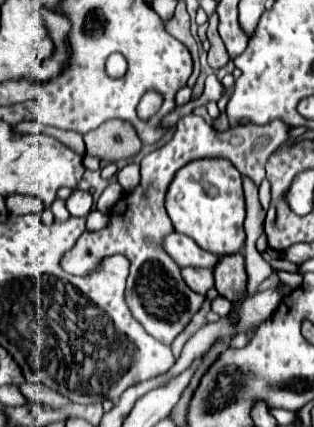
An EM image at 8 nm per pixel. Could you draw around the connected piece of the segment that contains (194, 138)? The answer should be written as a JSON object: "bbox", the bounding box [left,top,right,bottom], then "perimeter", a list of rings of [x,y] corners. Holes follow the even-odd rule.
{"bbox":[62,114,292,346],"perimeter":[[[188,114],[178,120],[174,138],[162,148],[150,152],[140,162],[140,184],[134,192],[128,192],[120,198],[120,202],[112,208],[110,224],[100,232],[84,232],[78,244],[62,258],[62,268],[78,276],[86,276],[96,268],[98,260],[112,254],[122,254],[130,260],[130,276],[126,282],[126,304],[132,316],[144,326],[144,330],[170,346],[174,338],[190,324],[192,316],[202,308],[204,296],[190,290],[180,274],[180,266],[166,256],[162,248],[164,236],[174,232],[172,220],[166,212],[166,192],[174,174],[186,166],[190,160],[202,158],[226,158],[230,160],[244,176],[250,176],[256,186],[264,180],[264,164],[268,156],[290,140],[292,126],[284,120],[272,120],[264,126],[244,124],[238,128],[230,128],[226,132],[216,132],[204,118],[196,114]],[[74,256],[78,261],[74,261]]]}

